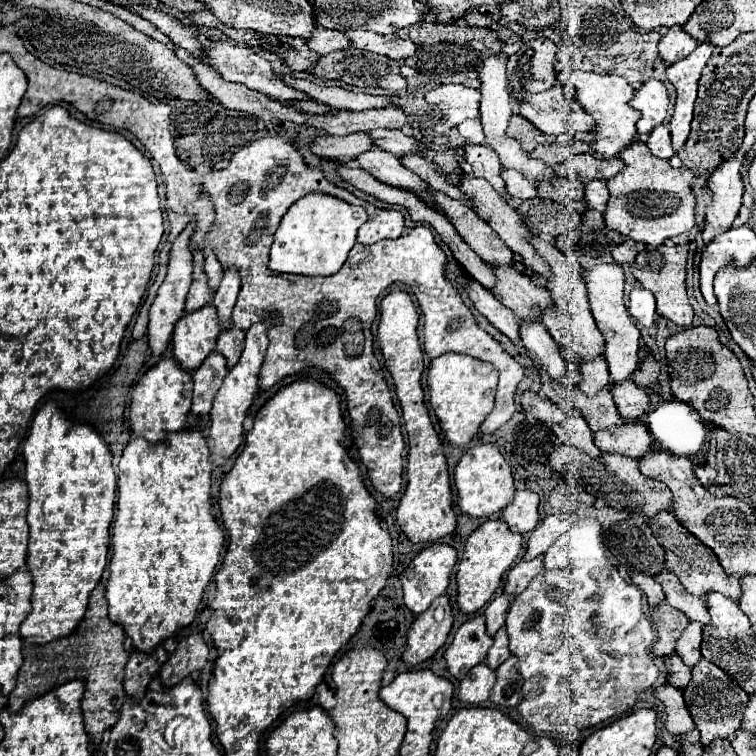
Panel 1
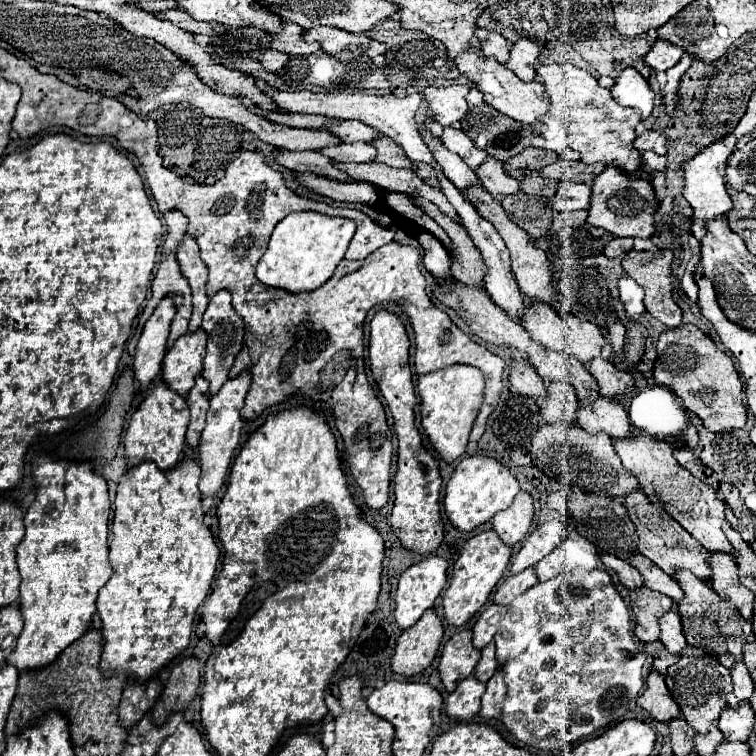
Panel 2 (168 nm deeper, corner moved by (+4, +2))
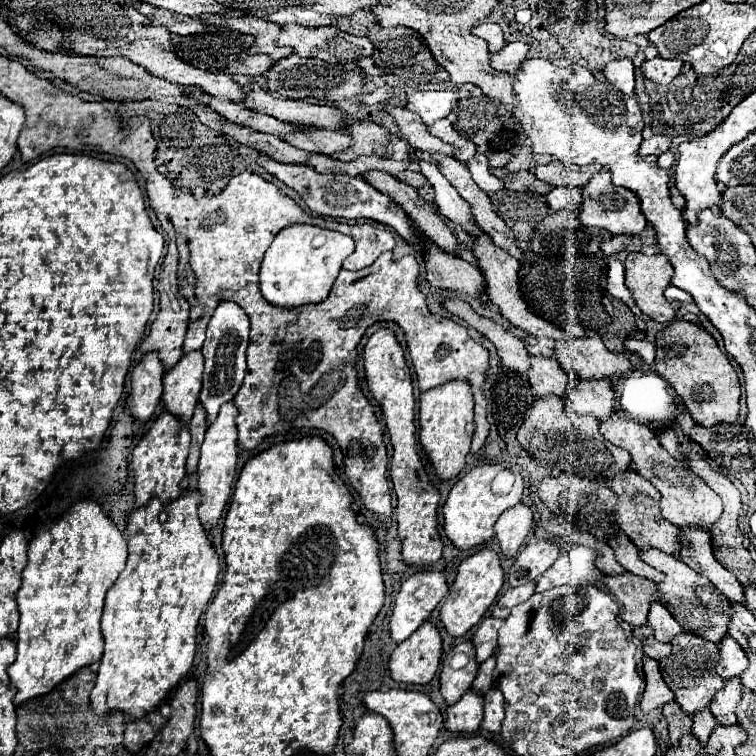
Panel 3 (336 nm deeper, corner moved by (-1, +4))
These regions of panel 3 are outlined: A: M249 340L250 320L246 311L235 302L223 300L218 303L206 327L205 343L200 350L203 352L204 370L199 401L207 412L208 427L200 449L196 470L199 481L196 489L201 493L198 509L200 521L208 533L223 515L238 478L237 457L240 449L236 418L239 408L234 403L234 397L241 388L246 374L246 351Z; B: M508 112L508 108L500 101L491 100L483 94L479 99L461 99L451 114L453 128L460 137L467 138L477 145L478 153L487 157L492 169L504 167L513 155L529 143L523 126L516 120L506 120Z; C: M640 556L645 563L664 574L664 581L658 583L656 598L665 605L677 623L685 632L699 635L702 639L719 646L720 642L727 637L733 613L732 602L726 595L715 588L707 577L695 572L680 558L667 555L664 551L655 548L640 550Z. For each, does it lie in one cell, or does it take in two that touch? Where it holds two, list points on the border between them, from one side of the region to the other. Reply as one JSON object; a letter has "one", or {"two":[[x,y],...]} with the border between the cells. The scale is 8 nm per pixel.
{"A":{"two":[[233,400],[225,402],[218,409],[214,419],[208,424]]},"B":"one","C":"one"}

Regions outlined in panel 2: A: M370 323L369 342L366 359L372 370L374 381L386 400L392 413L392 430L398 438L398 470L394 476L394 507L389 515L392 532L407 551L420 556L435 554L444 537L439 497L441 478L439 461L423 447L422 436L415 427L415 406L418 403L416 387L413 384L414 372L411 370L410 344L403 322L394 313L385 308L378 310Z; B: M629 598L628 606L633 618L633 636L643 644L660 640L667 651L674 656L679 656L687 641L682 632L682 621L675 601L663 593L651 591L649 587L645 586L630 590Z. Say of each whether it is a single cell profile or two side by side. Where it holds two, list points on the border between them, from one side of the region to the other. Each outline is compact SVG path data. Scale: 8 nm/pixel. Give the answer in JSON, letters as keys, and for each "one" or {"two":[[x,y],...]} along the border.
{"A":"one","B":{"two":[[675,607],[666,610],[657,619],[659,639]]}}

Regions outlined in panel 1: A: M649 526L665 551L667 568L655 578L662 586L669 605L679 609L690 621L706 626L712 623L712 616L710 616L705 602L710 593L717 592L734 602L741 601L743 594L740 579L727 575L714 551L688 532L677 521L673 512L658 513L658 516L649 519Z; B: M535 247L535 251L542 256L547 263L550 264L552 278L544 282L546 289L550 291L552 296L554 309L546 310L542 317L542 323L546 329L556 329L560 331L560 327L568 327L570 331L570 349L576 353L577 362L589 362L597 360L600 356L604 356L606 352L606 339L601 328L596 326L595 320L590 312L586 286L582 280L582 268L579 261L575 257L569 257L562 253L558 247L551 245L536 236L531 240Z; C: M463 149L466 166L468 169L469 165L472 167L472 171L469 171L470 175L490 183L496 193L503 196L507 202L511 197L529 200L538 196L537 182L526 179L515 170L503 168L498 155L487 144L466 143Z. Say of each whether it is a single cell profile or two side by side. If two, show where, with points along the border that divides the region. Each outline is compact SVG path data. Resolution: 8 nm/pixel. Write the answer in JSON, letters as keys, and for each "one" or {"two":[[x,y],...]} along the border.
{"A":{"two":[[666,569],[688,591],[704,600]]},"B":"one","C":{"two":[[503,168],[500,171],[500,175],[511,196]]}}

